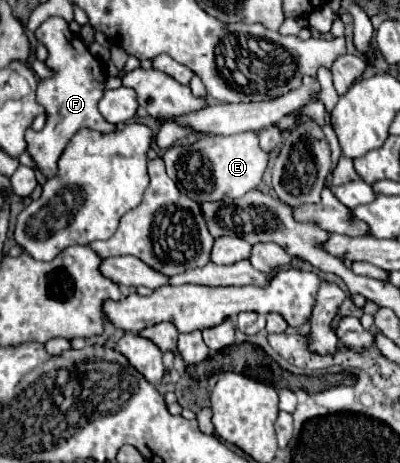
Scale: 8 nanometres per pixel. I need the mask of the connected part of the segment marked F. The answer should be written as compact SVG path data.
M48 17L38 29L36 29L36 39L48 49L48 61L46 65L54 71L58 71L52 79L42 79L38 83L36 99L40 105L44 105L48 113L46 127L42 131L34 131L32 127L26 131L26 143L32 159L36 161L36 167L42 171L46 179L56 175L56 165L66 149L66 143L82 129L94 129L98 133L114 133L118 131L116 125L108 123L100 111L98 111L98 101L102 99L104 93L104 81L106 81L106 69L102 63L90 55L88 47L82 43L80 37L76 37L70 29L68 23L62 17Z

